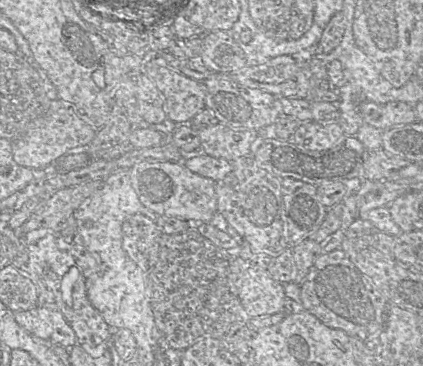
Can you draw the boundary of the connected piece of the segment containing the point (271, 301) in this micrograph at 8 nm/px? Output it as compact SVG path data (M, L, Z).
M251 267L241 276L240 301L249 318L276 314L288 304L284 284L274 280L267 270Z

